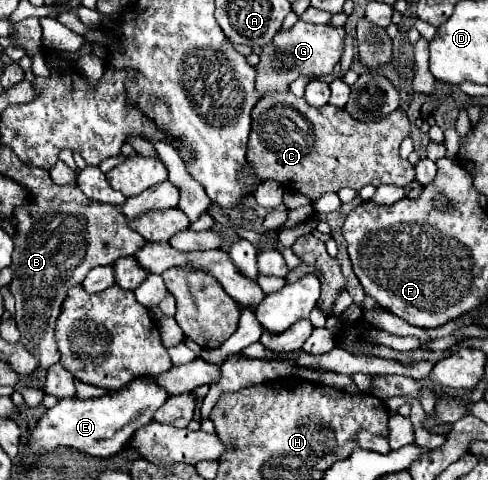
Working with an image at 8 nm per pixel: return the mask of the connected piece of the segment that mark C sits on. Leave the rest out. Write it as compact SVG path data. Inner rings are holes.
M292 91L268 93L252 111L252 133L248 141L248 163L256 167L260 181L274 179L282 187L294 187L310 201L328 191L350 187L360 191L364 185L384 183L406 187L414 181L414 165L398 155L400 141L410 133L410 121L402 109L392 115L364 123L352 119L334 105L312 107Z

